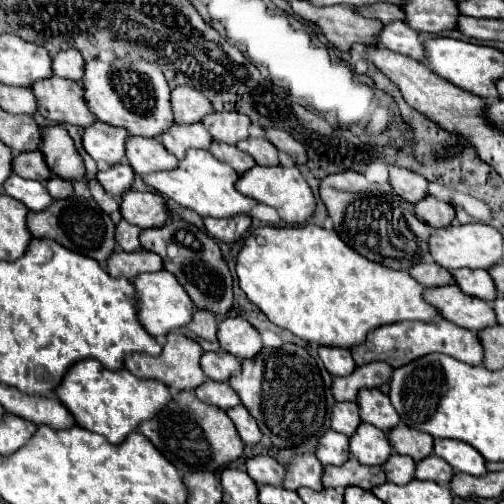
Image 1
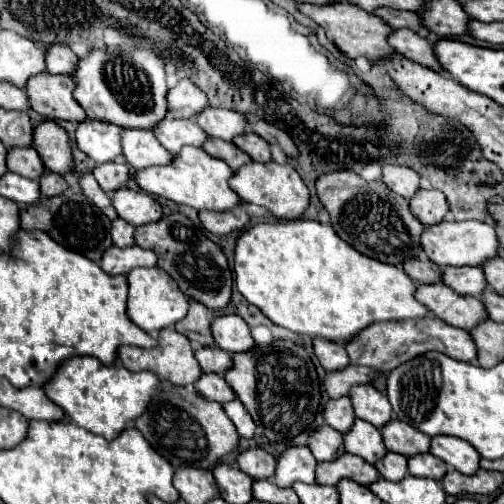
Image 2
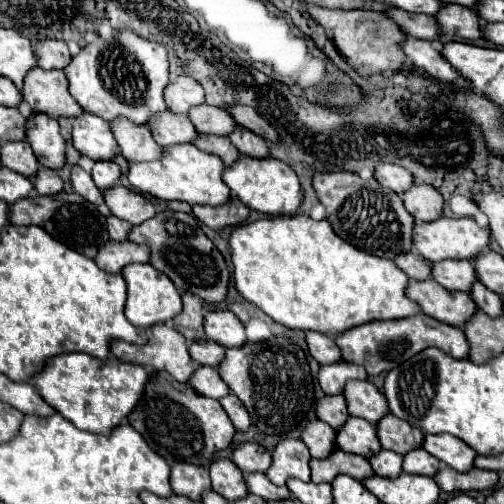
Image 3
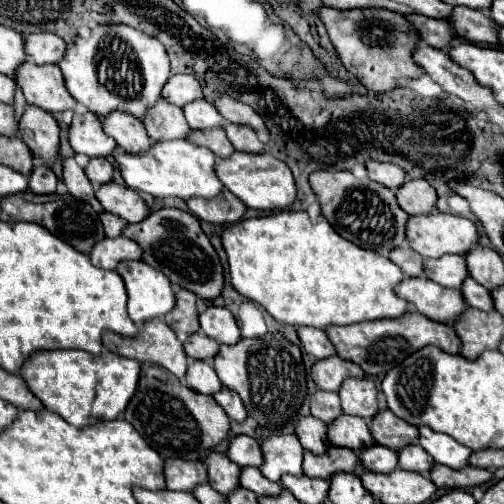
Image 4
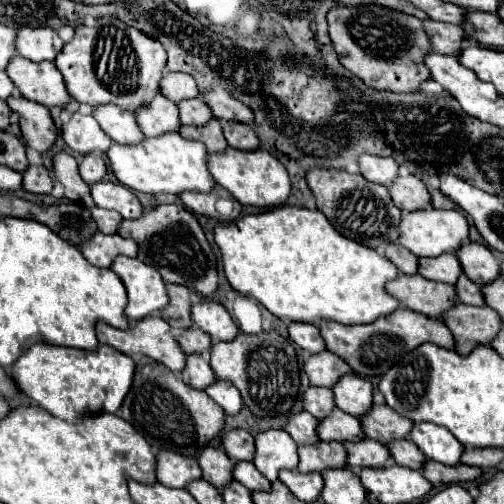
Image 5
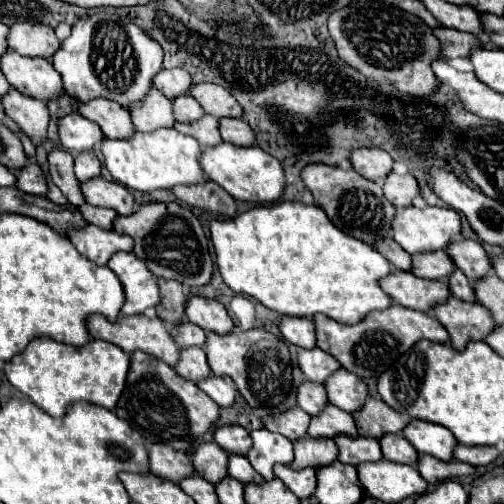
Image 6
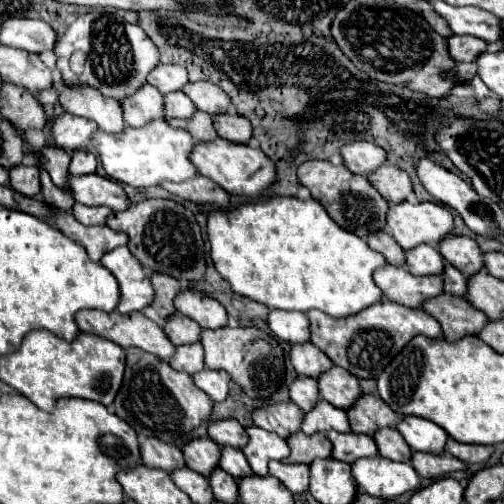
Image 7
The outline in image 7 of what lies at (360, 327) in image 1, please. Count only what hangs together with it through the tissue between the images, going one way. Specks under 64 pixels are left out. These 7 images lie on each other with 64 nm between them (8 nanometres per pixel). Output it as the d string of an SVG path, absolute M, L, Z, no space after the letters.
M270 196L228 210L212 210L208 212L208 240L210 258L232 292L262 302L268 308L298 312L316 308L328 316L344 318L382 300L382 292L374 284L372 272L386 264L384 256L372 250L362 238L356 238L356 234L340 228L314 198L298 200L294 196Z

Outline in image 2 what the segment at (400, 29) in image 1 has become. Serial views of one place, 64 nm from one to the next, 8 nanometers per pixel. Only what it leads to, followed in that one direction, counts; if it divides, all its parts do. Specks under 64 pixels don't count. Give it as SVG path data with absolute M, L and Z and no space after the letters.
M404 28L404 30L396 30L392 36L388 36L388 42L398 54L406 56L408 60L428 66L434 72L442 72L440 62L436 60L436 54L432 52L432 44L426 38L422 38L420 34Z

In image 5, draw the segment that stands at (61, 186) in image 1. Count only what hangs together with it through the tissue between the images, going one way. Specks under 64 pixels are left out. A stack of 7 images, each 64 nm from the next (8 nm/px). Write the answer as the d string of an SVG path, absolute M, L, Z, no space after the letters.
M28 166L22 174L24 190L32 194L50 194L52 192L52 178L44 166Z

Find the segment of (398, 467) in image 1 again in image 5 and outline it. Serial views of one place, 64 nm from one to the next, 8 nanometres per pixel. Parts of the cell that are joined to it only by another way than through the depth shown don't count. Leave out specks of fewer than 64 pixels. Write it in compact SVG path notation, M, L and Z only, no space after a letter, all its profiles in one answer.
M364 438L358 442L344 442L348 452L348 466L354 468L384 468L392 462L390 452L384 444Z

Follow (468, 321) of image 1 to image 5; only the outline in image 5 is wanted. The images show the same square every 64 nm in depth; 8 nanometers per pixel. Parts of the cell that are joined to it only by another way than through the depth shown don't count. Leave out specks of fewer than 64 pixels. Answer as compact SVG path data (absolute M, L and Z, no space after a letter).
M398 274L396 280L386 284L386 292L394 296L402 306L430 318L440 318L444 310L456 304L454 286L432 282L418 274Z

